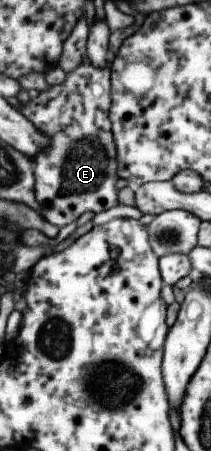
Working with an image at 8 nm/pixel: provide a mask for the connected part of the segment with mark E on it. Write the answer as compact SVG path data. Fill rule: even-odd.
M83 56L81 64L72 72L66 73L64 82L50 85L38 96L19 104L18 110L30 122L50 137L51 145L40 151L34 158L37 162L35 174L36 208L50 224L64 228L66 224L78 220L84 212L104 212L119 204L116 190L117 152L115 138L111 131L109 108L111 107L110 65L95 67L88 56Z

